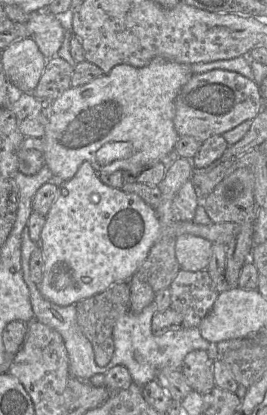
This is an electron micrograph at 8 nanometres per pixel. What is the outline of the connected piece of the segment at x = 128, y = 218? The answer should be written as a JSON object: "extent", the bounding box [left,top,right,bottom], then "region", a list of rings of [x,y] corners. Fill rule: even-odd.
{"extent":[38,161,240,306],"region":[[[84,161],[76,174],[58,186],[57,197],[46,215],[39,246],[44,257],[44,274],[38,288],[47,300],[67,306],[101,293],[111,286],[130,280],[145,262],[150,249],[161,236],[178,238],[190,234],[210,242],[228,245],[239,231],[240,224],[220,223],[199,225],[178,220],[170,226],[163,226],[154,208],[139,195],[105,185],[89,161]]]}

